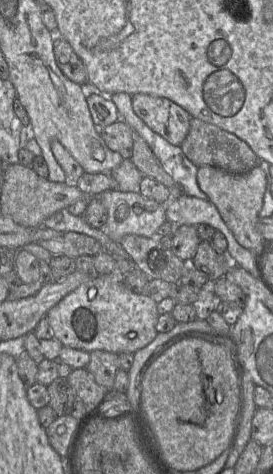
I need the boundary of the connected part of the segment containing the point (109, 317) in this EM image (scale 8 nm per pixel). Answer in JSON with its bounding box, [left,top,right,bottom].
[46,274,158,353]

